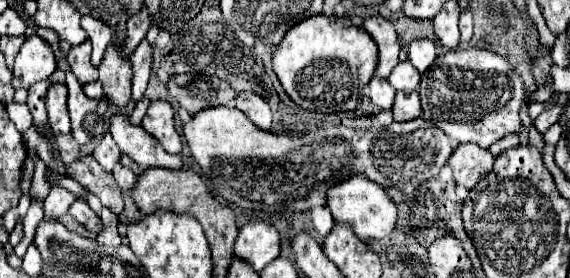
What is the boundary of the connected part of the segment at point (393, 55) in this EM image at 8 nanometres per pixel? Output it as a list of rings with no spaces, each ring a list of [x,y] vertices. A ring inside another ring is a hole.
[[[371,16],[371,18],[363,20],[363,28],[371,34],[371,38],[379,46],[379,66],[377,66],[375,74],[379,78],[389,78],[391,70],[399,62],[399,50],[401,50],[399,36],[397,36],[393,24],[383,16]]]

